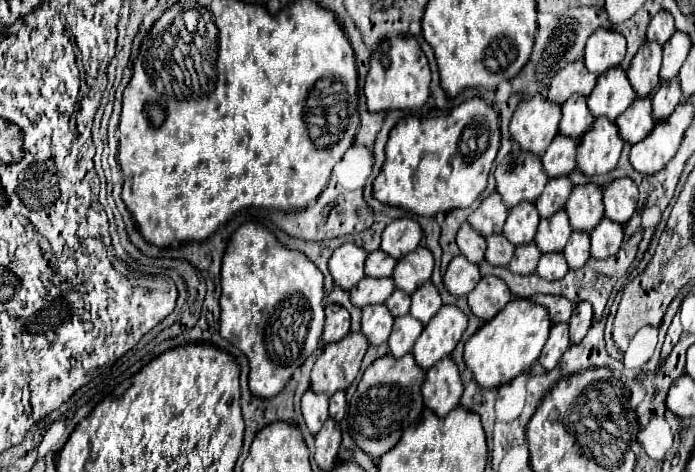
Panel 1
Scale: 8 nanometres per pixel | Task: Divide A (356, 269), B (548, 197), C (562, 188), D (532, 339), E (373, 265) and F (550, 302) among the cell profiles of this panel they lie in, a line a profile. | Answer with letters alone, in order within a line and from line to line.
A
B C
D
E
F

